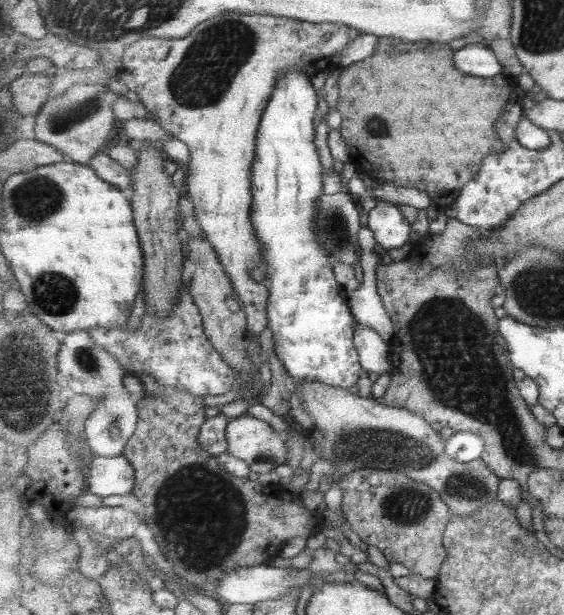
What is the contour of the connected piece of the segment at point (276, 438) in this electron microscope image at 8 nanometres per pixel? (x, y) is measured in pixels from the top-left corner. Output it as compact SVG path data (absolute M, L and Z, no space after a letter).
M242 415L239 418L230 419L227 428L227 440L229 441L230 454L245 460L250 465L250 470L256 474L274 472L280 465L288 465L289 455L287 440L284 434L274 430L270 423L262 419L256 419L252 415Z

